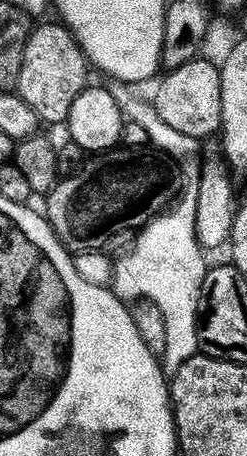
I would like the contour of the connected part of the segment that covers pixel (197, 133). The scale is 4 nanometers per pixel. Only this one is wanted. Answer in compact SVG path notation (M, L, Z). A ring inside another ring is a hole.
M196 58L177 66L171 71L164 71L158 77L159 85L155 88L153 105L157 114L166 125L173 126L178 133L204 141L219 132L221 122L221 74L220 67ZM163 76L163 77L162 77Z

